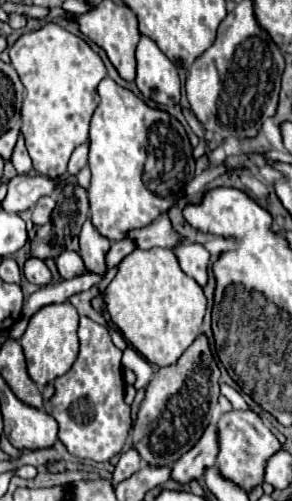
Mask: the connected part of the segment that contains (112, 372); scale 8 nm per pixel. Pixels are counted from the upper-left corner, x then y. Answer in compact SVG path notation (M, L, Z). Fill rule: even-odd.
M81 317L79 321L79 341L81 349L77 361L65 375L55 379L55 395L45 401L43 409L59 423L59 439L71 455L105 463L121 453L133 423L131 407L123 401L123 353L113 345L109 329L89 317Z

